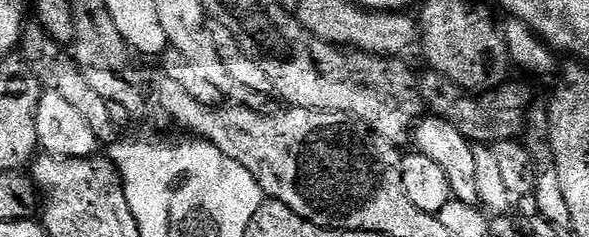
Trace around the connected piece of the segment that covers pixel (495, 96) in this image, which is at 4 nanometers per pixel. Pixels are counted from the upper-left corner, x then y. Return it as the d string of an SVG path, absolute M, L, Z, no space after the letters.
M429 69L426 72L419 79L422 104L443 121L451 121L451 125L455 125L455 129L459 129L459 133L463 133L470 143L492 145L508 139L520 140L524 136L531 102L529 91L523 84L509 81L493 91L466 93L462 87L455 85L455 81L443 77L438 71Z

